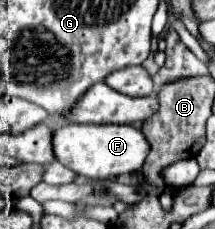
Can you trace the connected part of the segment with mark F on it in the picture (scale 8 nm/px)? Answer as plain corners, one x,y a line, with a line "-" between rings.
68,123
54,129
54,155
56,159
84,177
118,177
126,173
138,173
150,151
150,143
144,133
132,125
90,125
90,123

